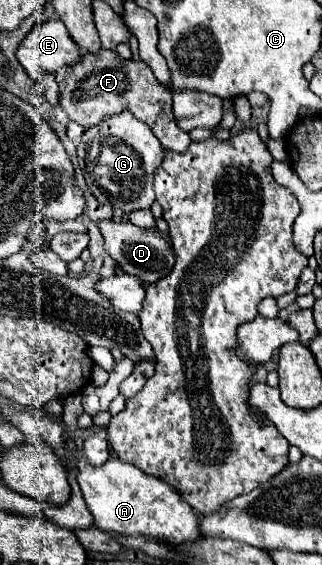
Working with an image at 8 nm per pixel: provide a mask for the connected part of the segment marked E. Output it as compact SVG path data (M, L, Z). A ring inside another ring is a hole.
M51 19L35 25L17 51L19 63L33 79L39 77L37 67L41 71L55 73L61 67L77 63L79 57L81 49L69 37L69 31L61 19Z

